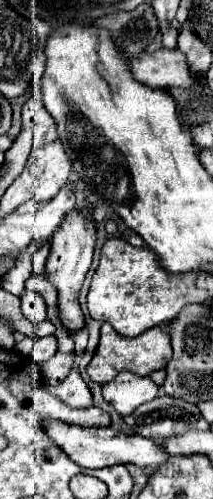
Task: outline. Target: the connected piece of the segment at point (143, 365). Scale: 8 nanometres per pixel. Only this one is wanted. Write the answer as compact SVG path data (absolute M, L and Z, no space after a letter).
M103 323L101 341L99 341L95 357L87 365L87 373L91 381L105 385L121 371L131 371L141 377L147 377L153 371L165 369L169 361L171 361L171 343L169 343L169 335L161 327L153 327L151 331L145 331L143 335L137 335L137 337L123 337L115 333L109 323Z

